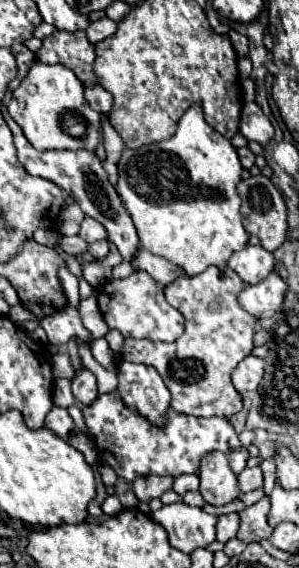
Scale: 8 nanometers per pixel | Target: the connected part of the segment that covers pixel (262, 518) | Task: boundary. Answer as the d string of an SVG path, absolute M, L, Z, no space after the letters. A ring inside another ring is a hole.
M263 497L259 503L239 511L241 525L239 525L237 539L241 539L243 543L259 543L263 539L271 539L273 527L267 523L269 510L270 500Z

